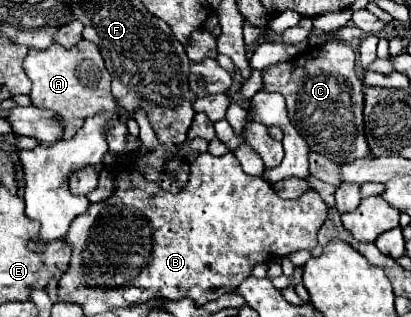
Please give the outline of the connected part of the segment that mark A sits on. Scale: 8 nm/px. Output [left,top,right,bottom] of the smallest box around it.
[24,39,118,139]

